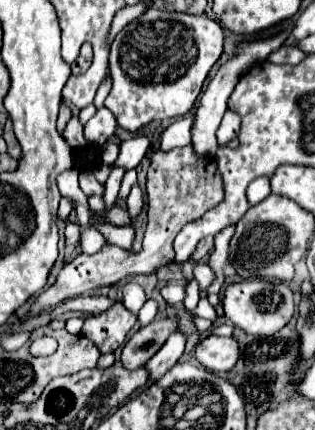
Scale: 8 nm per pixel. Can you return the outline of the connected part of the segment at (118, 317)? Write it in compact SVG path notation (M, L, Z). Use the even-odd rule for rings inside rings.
M121 303L111 305L99 315L87 315L81 335L91 339L103 353L113 353L127 337L137 315L129 313Z

